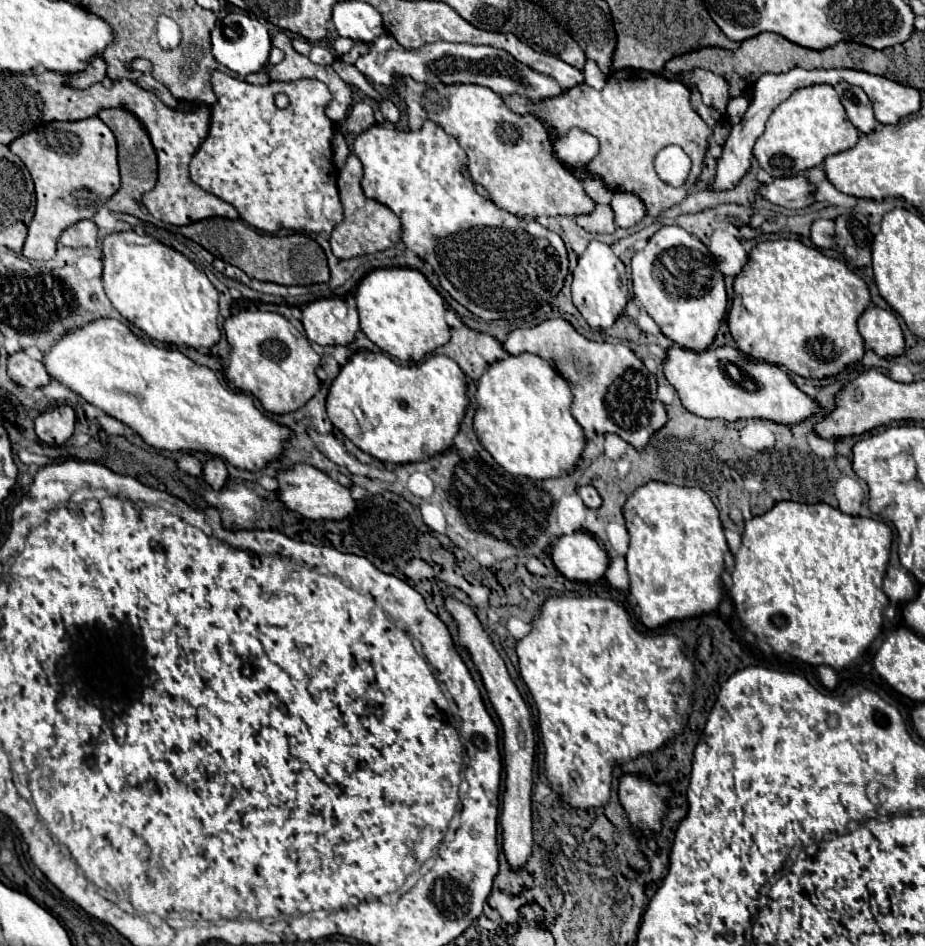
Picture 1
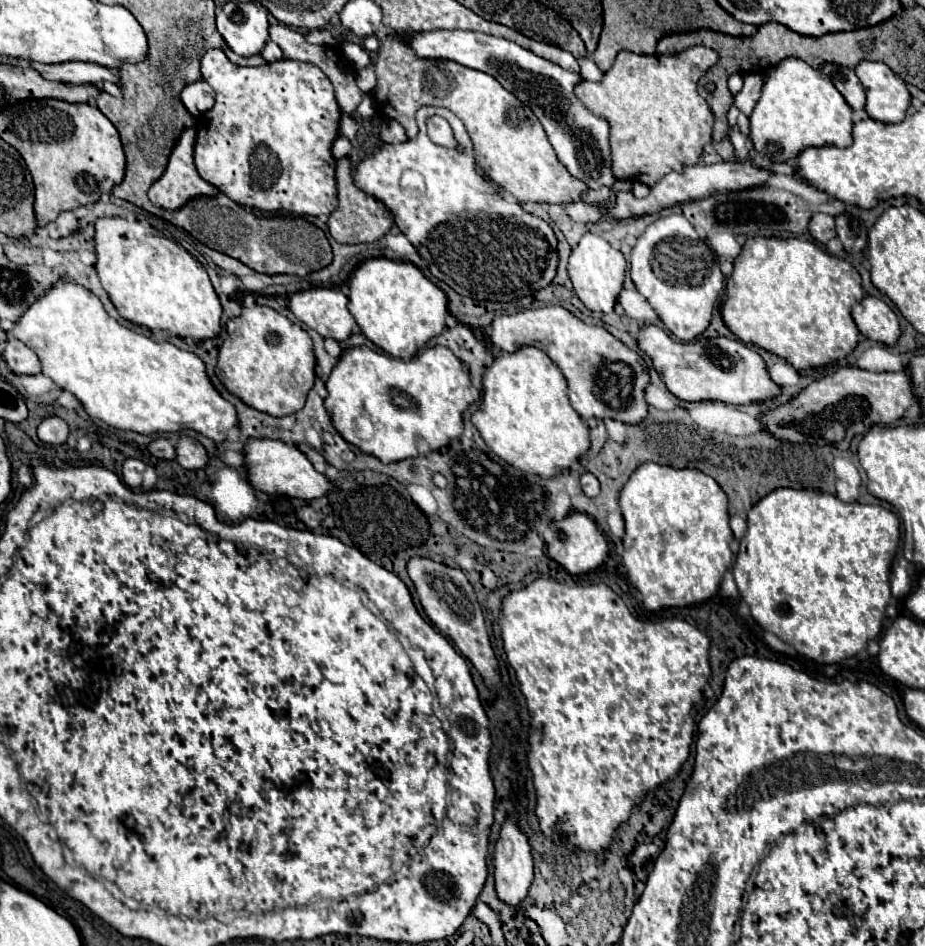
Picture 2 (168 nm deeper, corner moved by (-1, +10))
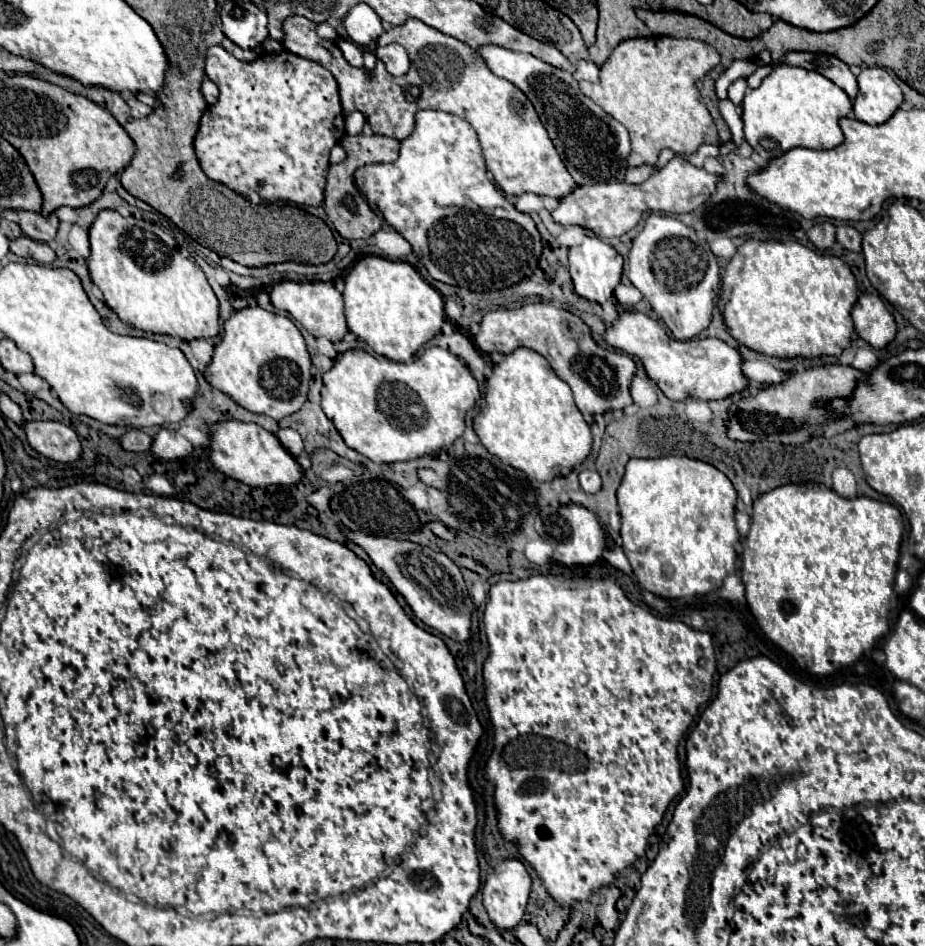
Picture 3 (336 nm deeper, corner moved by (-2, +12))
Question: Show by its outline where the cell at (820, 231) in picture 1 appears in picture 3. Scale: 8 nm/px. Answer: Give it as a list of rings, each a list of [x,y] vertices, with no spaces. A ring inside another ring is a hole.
[[[830,221],[816,223],[808,229],[808,239],[818,247],[818,249],[830,249],[832,243],[836,241],[836,229]]]

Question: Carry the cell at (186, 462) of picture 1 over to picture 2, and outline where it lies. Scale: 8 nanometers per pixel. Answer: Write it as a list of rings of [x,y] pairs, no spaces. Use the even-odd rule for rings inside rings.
[[[155,439],[147,445],[147,449],[157,457],[157,459],[175,459],[175,449],[167,439]]]

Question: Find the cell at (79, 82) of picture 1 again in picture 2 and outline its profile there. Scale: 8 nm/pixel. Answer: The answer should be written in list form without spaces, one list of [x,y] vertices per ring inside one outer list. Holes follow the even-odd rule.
[[[31,63],[31,67],[49,81],[61,81],[69,85],[81,85],[81,83],[101,83],[111,81],[119,83],[119,75],[115,71],[107,71],[105,67],[99,67],[95,63],[61,63],[61,65],[45,65],[45,63]]]

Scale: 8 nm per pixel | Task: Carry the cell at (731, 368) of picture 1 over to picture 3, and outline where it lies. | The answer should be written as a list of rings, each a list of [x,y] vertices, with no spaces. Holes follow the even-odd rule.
[[[622,313],[618,323],[608,327],[606,331],[608,345],[626,351],[628,355],[636,355],[642,359],[644,369],[652,381],[664,391],[664,395],[672,401],[686,401],[690,397],[696,399],[726,399],[734,393],[742,393],[748,389],[748,377],[742,371],[742,353],[728,343],[706,337],[706,339],[690,339],[678,341],[672,339],[658,321],[644,313]]]

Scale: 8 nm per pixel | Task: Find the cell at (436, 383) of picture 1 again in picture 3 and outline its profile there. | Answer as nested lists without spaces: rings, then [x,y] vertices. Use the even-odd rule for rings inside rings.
[[[428,347],[418,359],[408,363],[374,357],[362,349],[350,349],[338,355],[332,369],[324,373],[322,409],[326,417],[336,425],[348,447],[376,463],[396,463],[448,451],[452,443],[462,437],[464,417],[478,397],[478,383],[470,375],[468,367],[442,347]]]

